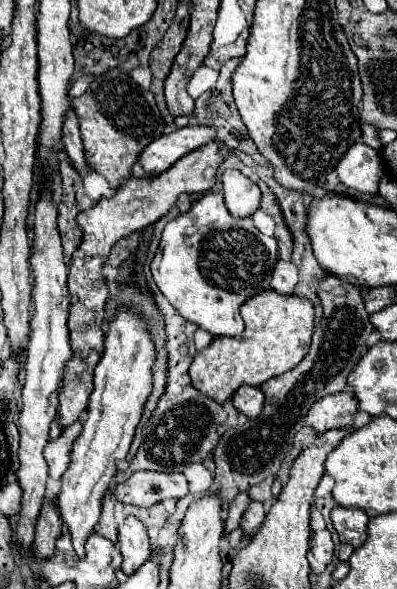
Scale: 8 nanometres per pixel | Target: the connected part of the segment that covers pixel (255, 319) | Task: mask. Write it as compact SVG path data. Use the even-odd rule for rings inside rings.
M264 290L240 306L244 318L244 332L238 338L214 338L208 348L196 354L190 366L192 386L212 396L214 400L228 400L242 384L260 386L266 380L288 372L310 350L314 330L314 304L296 294L278 294Z

